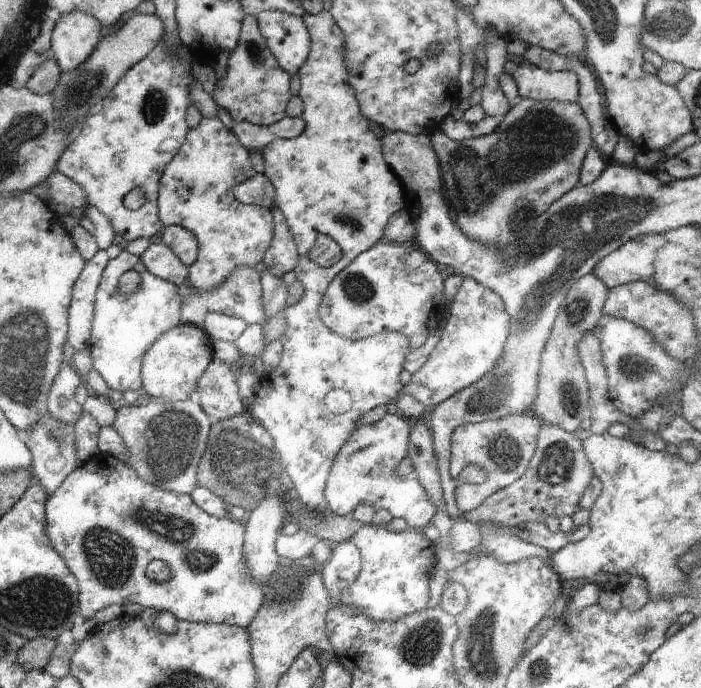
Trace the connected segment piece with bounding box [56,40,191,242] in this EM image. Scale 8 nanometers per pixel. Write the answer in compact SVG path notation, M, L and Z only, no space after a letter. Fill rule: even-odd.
M164 40L159 41L160 44L157 44L146 58L124 73L111 90L111 96L103 100L102 110L87 118L80 135L65 147L61 157L57 159L57 170L82 187L88 206L97 208L108 218L120 242L150 238L162 230L157 207L160 179L166 165L186 143L186 134L190 129L187 123L187 109L191 105L188 84L182 84L184 80L180 78L181 74L191 73L190 64L166 52L170 48L164 44ZM133 188L141 188L145 192L145 204L135 211L122 205L124 196Z

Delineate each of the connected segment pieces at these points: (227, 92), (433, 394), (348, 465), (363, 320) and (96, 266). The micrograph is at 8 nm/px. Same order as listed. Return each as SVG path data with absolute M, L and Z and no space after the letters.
M245 15L238 46L227 58L227 73L224 78L217 79L216 90L211 97L234 120L246 120L266 127L287 116L285 108L292 96L289 89L290 79L291 76L281 68L265 38L260 34L256 15Z
M461 275L461 282L450 306L450 318L443 328L440 341L417 372L404 380L400 394L409 394L429 411L453 394L478 382L494 368L502 356L505 342L511 334L512 320L503 300L474 278Z
M387 414L372 425L359 424L350 438L336 454L324 489L328 510L351 516L360 503L370 503L375 510L385 508L393 517L404 519L412 529L424 529L433 523L437 508L430 502L428 493L413 475L400 478L395 474L399 462L407 456L411 421L395 414Z
M378 241L360 254L328 285L319 305L322 322L336 334L357 341L396 331L409 338L409 350L424 346L430 336L428 318L438 303L446 303L443 273L419 248L404 252L404 245Z
M99 248L98 252L86 261L79 279L72 286L67 342L75 351L89 348L95 294L109 259L108 253Z

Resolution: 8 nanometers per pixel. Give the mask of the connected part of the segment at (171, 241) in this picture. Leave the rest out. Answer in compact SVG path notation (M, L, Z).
M180 225L165 227L161 242L168 246L188 268L196 262L198 241L194 234L184 227Z

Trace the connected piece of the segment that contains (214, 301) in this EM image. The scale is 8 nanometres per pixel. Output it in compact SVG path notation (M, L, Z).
M243 268L235 271L231 277L214 292L200 294L193 292L183 298L181 306L181 322L201 327L205 321L206 313L222 313L229 317L236 317L248 322L248 325L270 326L263 309L263 288L261 287L261 276L258 268Z

